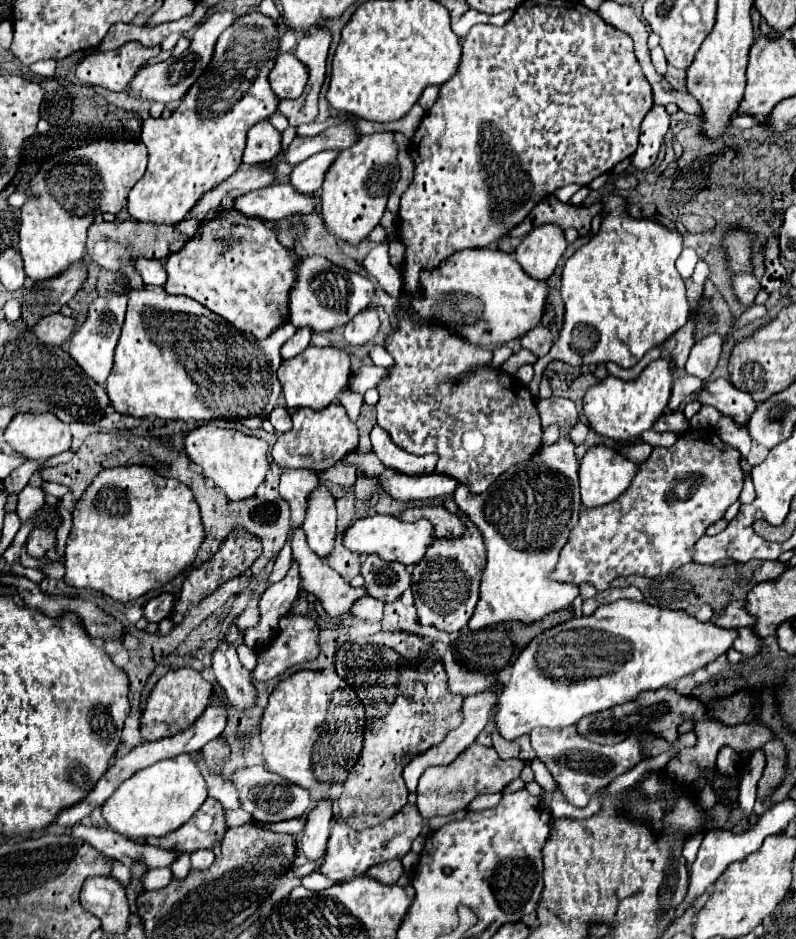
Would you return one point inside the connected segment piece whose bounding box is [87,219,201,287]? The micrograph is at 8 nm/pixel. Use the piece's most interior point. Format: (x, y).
(113, 246)

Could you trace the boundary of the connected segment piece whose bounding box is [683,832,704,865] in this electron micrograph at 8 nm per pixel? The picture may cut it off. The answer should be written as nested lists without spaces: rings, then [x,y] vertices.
[[[701,832],[695,834],[691,839],[689,839],[689,841],[687,841],[687,843],[685,843],[685,847],[683,847],[683,857],[687,859],[687,863],[689,863],[689,865],[691,865],[691,863],[696,859],[703,836],[704,835]]]

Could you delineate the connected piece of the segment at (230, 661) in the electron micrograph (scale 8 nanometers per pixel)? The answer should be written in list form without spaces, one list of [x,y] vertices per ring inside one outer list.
[[[225,641],[219,643],[213,653],[213,671],[219,685],[227,693],[229,703],[237,711],[245,711],[257,705],[257,691],[251,673],[239,663],[235,645],[227,645]]]

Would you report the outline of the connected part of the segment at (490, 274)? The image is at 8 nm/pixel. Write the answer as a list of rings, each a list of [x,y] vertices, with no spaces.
[[[465,249],[445,259],[435,271],[421,273],[423,299],[413,301],[415,313],[427,323],[441,321],[467,341],[497,349],[541,323],[551,287],[547,281],[529,277],[513,255],[497,249]]]

